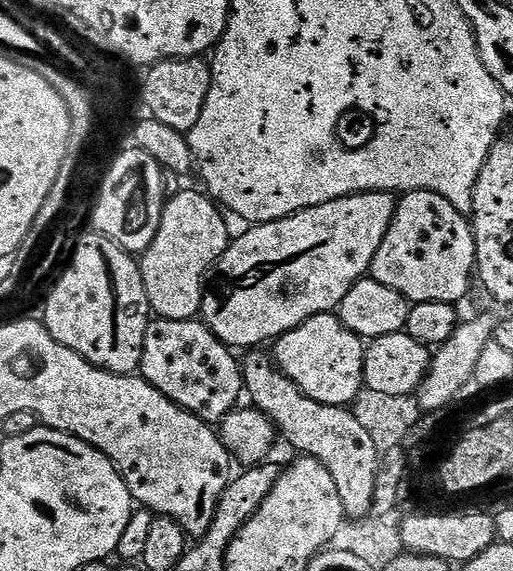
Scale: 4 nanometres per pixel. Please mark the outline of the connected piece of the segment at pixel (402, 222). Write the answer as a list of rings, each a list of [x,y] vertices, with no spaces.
[[[414,191],[413,193],[405,193],[396,202],[396,214],[390,223],[390,227],[386,231],[386,239],[382,239],[382,247],[378,247],[378,251],[372,260],[370,270],[371,280],[382,283],[386,287],[390,287],[394,291],[398,291],[403,295],[409,303],[421,301],[422,303],[450,303],[456,305],[468,293],[472,281],[474,285],[474,270],[476,267],[476,240],[472,234],[472,227],[469,218],[465,214],[459,213],[453,205],[446,199],[442,199],[442,195],[438,195],[434,191]]]

